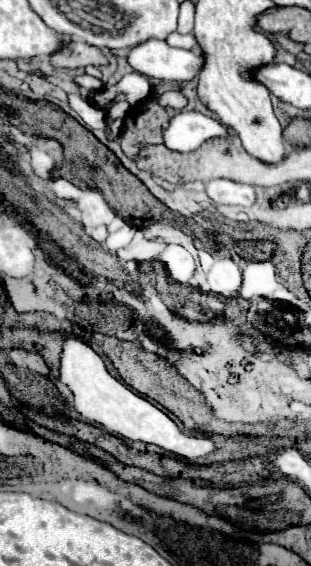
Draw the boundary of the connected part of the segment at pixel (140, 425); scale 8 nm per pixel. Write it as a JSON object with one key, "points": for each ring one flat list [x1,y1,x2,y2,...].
{"points":[[67,335,63,339,63,351,61,351,61,363,59,363,59,381,65,383,73,391,73,407,79,411,79,415,87,423,99,423,109,433,115,433,117,437,125,441,143,441,157,445,173,455,179,455,187,461,195,461,197,457,205,457,213,451,213,441,207,437,189,437,185,435,179,425,161,411,155,403,149,399,129,393,125,399,125,407,119,407,119,391,133,391,129,385,115,379,107,367,103,357,83,339,77,339,73,335]]}

